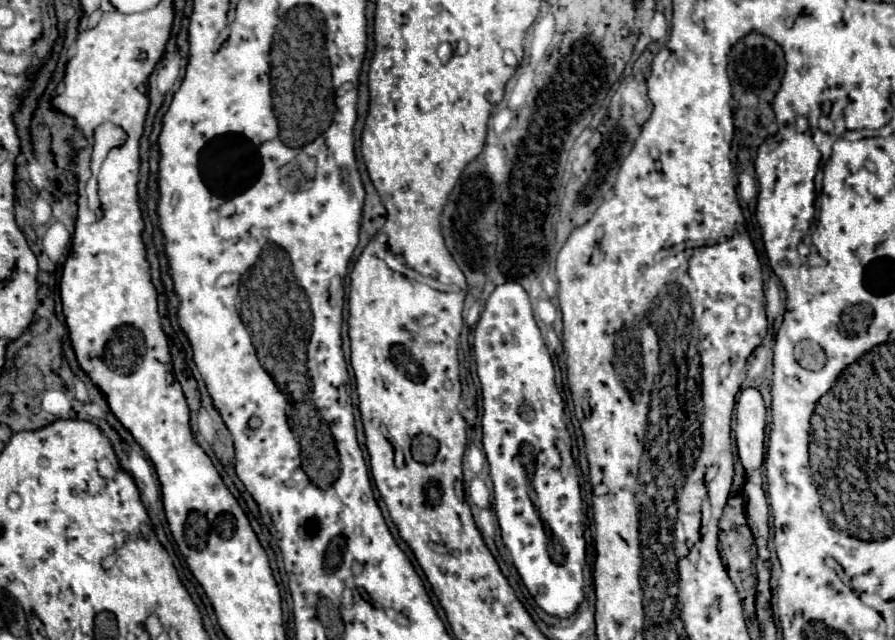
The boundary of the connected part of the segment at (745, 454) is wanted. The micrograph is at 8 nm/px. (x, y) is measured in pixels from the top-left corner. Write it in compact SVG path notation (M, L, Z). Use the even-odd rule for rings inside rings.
M745 388L737 396L737 426L735 426L735 440L739 458L747 470L747 476L753 474L755 468L763 464L765 448L765 402L757 388Z

